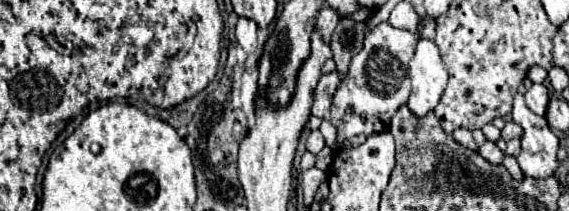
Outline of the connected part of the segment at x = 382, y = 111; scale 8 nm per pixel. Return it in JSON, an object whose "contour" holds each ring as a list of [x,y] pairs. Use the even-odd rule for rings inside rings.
{"contour":[[[380,23],[366,33],[362,51],[352,57],[350,69],[340,81],[332,99],[332,119],[336,127],[338,149],[352,149],[362,145],[372,133],[388,131],[392,115],[410,97],[408,61],[416,49],[416,35],[396,29],[390,23]]]}

